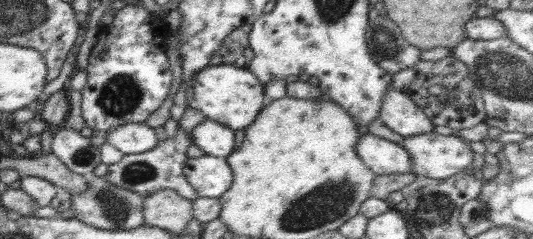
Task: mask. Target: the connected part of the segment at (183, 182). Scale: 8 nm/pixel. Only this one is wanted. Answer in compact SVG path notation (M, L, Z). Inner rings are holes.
M179 127L173 138L160 140L152 149L142 153L124 154L118 163L108 165L105 178L108 183L128 191L134 191L142 197L161 189L173 189L186 200L196 200L199 198L196 190L182 173L183 163L188 159L186 150L191 144L190 137Z

